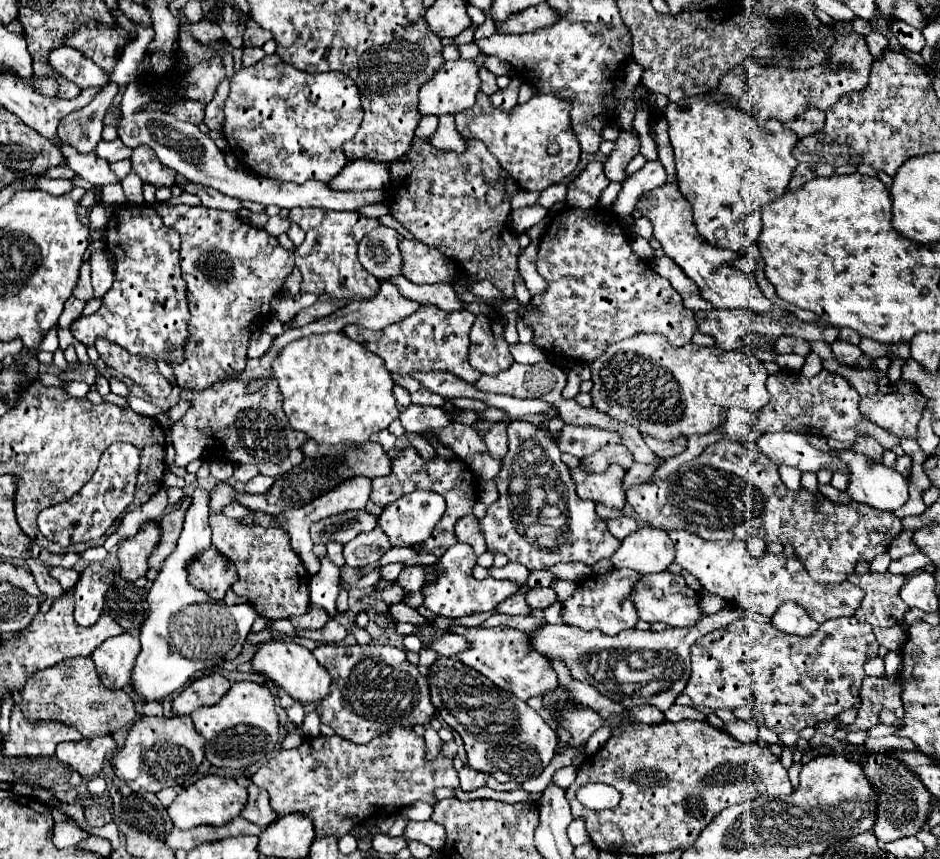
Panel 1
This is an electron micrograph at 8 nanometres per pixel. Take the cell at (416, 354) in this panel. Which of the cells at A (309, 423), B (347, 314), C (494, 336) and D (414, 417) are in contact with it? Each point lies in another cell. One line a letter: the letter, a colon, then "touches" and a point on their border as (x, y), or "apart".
A: touches (368, 350)
B: touches (382, 328)
C: touches (469, 347)
D: apart

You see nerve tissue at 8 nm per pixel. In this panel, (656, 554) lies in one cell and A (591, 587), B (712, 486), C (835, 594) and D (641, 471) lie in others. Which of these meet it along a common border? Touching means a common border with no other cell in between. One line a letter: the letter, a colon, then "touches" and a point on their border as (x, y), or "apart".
A: touches (629, 569)
B: touches (655, 527)
C: touches (673, 545)
D: apart

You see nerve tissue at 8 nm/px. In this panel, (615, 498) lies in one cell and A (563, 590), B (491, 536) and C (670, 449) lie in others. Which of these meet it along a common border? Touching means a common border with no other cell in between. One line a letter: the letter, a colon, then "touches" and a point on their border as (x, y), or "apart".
A: apart
B: touches (576, 490)
C: apart

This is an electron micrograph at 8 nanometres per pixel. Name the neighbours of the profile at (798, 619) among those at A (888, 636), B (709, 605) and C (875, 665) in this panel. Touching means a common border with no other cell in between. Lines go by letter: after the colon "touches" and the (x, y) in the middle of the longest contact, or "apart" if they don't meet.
A: apart
B: apart
C: apart

